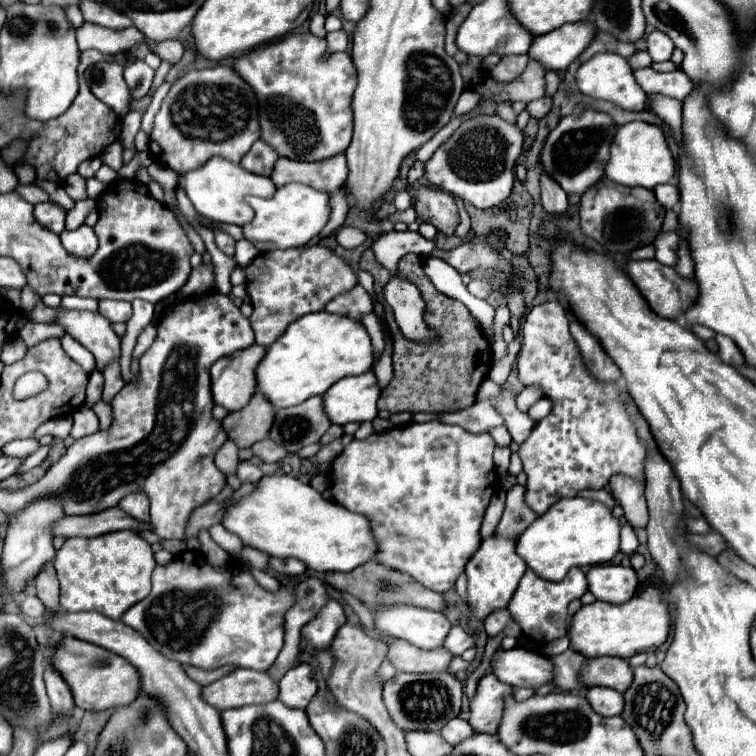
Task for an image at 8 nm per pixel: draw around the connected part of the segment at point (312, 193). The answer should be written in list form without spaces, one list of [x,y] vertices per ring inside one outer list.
[[[296,182],[280,186],[272,198],[250,196],[248,204],[254,206],[256,216],[250,224],[244,226],[244,238],[252,240],[252,244],[260,252],[286,250],[286,248],[296,248],[296,246],[308,244],[328,224],[330,210],[332,210],[330,194],[314,190],[306,184],[296,184]]]

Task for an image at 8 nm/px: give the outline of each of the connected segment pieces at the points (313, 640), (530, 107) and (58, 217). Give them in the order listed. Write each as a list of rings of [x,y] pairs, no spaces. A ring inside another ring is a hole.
[[[328,600],[326,606],[302,628],[302,640],[316,648],[330,646],[336,630],[346,622],[344,610],[336,600]]]
[[[540,98],[540,100],[532,100],[526,104],[526,110],[530,112],[532,118],[544,118],[548,112],[550,112],[550,106],[552,106],[552,100],[550,98]]]
[[[40,202],[34,206],[34,216],[40,224],[44,224],[48,230],[60,234],[64,230],[66,222],[66,208],[56,202]]]

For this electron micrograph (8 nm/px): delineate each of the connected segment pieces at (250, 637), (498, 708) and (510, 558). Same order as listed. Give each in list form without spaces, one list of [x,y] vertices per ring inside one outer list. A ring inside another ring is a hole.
[[[186,550],[178,556],[182,558],[174,558],[168,566],[156,566],[150,596],[134,604],[122,616],[122,622],[180,664],[206,670],[224,664],[268,670],[282,650],[284,612],[294,604],[294,592],[266,592],[244,568],[214,570],[204,562],[202,552]],[[272,612],[276,612],[276,620],[268,622]]]
[[[484,674],[478,680],[476,694],[470,702],[470,724],[476,732],[496,734],[502,714],[504,714],[504,700],[510,696],[514,688],[500,682],[494,674]]]
[[[492,534],[482,540],[476,554],[466,564],[466,576],[468,576],[468,604],[472,610],[472,628],[476,628],[492,610],[506,608],[512,594],[518,588],[520,578],[526,572],[526,562],[516,554],[516,540],[518,538],[506,538],[500,534]]]

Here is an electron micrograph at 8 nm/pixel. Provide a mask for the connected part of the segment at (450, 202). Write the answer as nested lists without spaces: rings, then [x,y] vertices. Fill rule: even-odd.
[[[422,184],[414,194],[414,210],[422,222],[436,226],[444,234],[454,234],[458,210],[454,198],[430,184]]]

